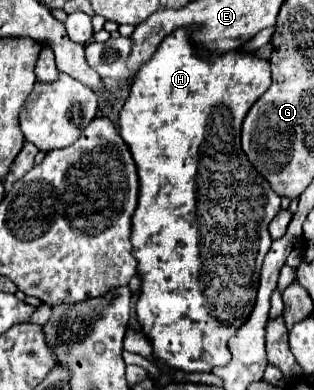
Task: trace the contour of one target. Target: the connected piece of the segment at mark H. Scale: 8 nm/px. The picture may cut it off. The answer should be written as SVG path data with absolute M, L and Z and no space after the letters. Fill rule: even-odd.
M176 29L170 33L154 57L140 69L136 81L130 87L130 95L118 117L118 133L126 141L132 159L138 169L138 207L132 215L132 255L138 261L138 275L142 279L140 297L138 297L138 321L144 333L152 341L154 357L158 361L168 363L174 369L192 373L192 371L210 371L216 365L228 363L232 355L228 355L228 339L236 333L236 327L248 319L248 311L252 311L252 299L256 299L256 283L260 283L260 267L268 247L272 243L268 233L268 223L280 211L280 197L272 191L270 183L250 165L248 157L240 147L240 131L242 121L250 107L258 101L258 97L270 87L270 63L266 59L258 59L252 53L226 53L224 57L216 57L212 53L200 51L190 43L190 29Z

